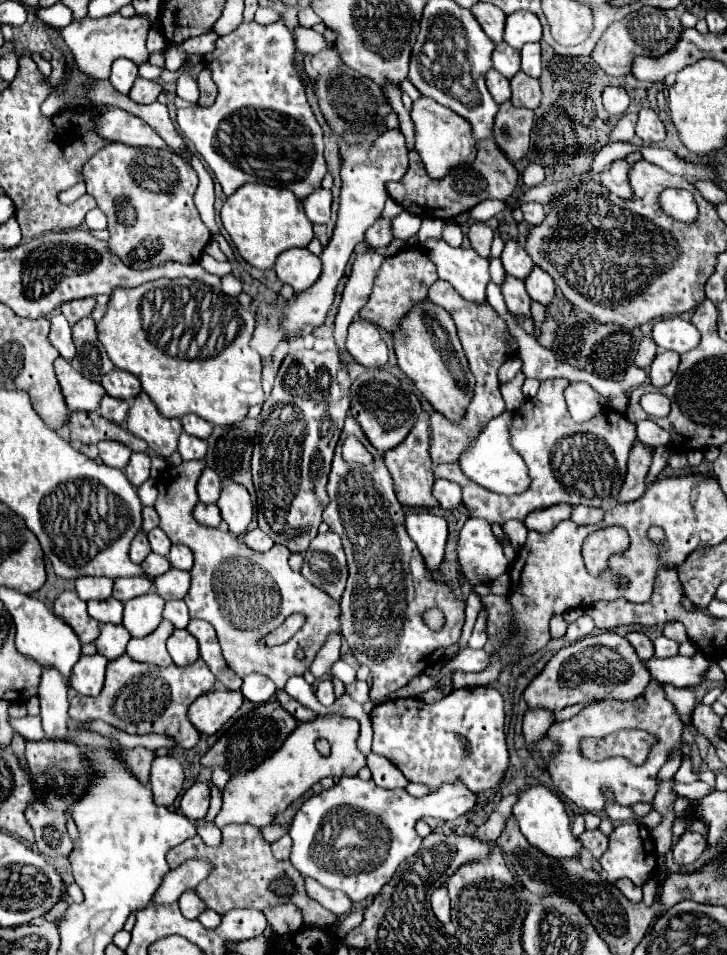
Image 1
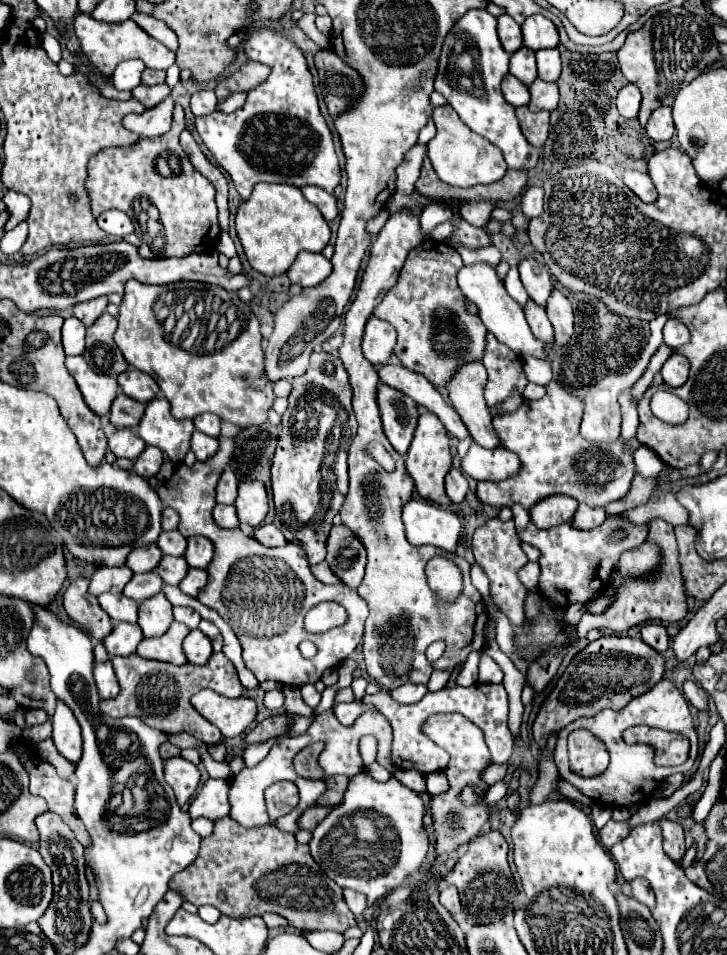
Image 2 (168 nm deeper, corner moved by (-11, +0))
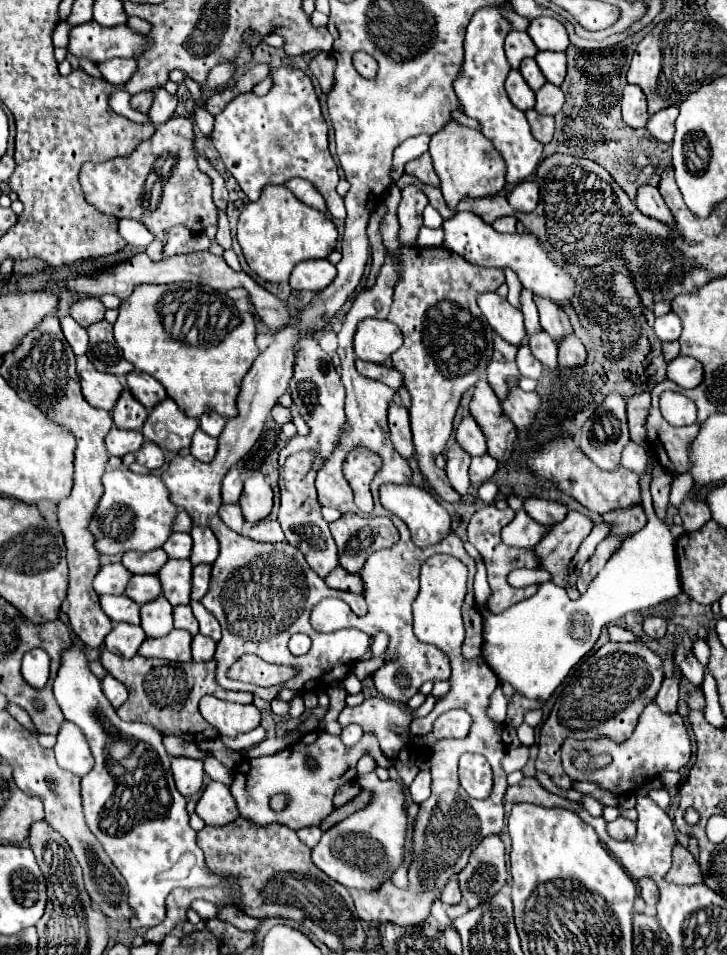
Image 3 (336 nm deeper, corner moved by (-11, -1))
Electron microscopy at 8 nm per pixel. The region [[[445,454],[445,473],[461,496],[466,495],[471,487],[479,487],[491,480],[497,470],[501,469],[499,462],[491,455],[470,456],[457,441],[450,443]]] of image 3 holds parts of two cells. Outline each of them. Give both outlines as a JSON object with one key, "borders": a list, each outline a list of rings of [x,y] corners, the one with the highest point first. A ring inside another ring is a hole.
{"borders":[[[[457,441],[450,443],[445,454],[445,473],[447,473],[452,487],[454,487],[461,496],[464,496],[472,487],[469,480],[469,467],[472,456],[470,456],[467,450],[463,449],[463,445],[459,445]]],[[[489,454],[472,456],[469,467],[471,486],[479,487],[481,484],[485,483],[485,481],[491,480],[491,477],[494,476],[499,469],[501,469],[501,465]]]]}

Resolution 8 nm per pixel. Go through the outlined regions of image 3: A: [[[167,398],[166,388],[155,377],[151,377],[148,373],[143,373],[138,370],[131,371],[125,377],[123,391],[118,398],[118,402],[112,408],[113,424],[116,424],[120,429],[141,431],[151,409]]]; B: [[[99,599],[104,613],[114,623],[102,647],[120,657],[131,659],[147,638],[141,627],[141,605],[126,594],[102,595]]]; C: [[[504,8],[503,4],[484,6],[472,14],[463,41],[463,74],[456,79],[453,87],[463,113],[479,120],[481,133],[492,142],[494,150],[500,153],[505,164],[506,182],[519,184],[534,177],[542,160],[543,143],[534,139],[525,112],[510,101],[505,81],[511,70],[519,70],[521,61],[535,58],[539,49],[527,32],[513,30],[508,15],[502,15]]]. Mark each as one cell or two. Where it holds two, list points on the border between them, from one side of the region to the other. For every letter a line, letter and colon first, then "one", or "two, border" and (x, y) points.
A: two, border (125, 382), (129, 391), (149, 411)
B: two, border (114, 623), (125, 621), (140, 626)
C: two, border (512, 29), (504, 40), (504, 54), (511, 69)

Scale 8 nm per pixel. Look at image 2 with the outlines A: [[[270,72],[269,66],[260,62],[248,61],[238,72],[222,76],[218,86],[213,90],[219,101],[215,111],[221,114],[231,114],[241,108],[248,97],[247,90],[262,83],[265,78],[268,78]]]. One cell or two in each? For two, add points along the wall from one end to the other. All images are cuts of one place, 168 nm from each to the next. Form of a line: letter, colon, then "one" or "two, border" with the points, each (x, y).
A: two, border (246, 93), (236, 91), (219, 102)

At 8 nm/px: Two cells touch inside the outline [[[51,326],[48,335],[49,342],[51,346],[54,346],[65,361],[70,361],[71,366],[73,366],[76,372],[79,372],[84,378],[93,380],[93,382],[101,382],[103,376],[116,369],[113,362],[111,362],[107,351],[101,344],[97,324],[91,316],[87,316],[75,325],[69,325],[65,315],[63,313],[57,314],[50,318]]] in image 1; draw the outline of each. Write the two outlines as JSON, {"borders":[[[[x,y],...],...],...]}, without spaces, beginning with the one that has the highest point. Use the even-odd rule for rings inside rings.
{"borders":[[[[63,313],[50,318],[51,326],[48,335],[51,346],[54,346],[65,361],[73,360],[76,346],[72,339],[72,325],[69,325]]],[[[91,316],[72,325],[72,339],[76,353],[70,363],[81,376],[93,382],[101,382],[105,374],[116,369],[99,340],[97,324]]]]}

